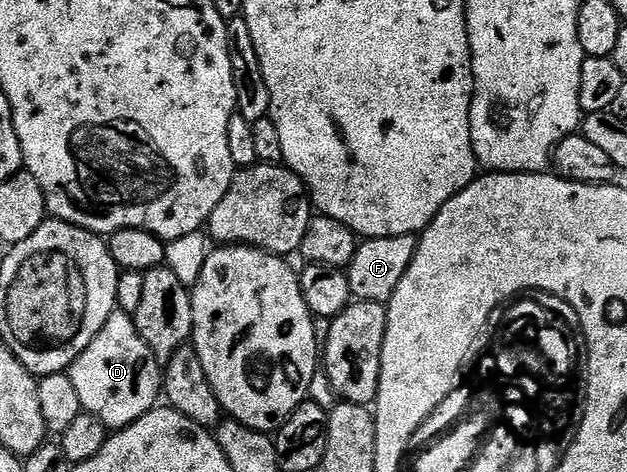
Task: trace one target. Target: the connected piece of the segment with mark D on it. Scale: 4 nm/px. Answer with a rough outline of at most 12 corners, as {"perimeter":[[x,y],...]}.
{"perimeter":[[116,312],[69,371],[84,414],[124,430],[156,409],[160,359]]}

